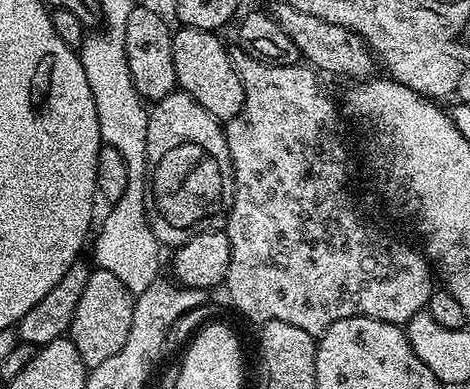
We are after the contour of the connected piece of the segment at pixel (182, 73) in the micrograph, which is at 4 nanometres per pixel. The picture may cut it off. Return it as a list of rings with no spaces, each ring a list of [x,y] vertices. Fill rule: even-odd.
[[[177,26],[172,33],[174,73],[179,90],[194,97],[194,101],[198,101],[198,105],[202,105],[202,109],[206,109],[206,113],[210,113],[215,119],[227,121],[242,109],[244,90],[238,73],[234,73],[234,65],[228,56],[229,48],[224,47],[220,37],[214,31]]]

